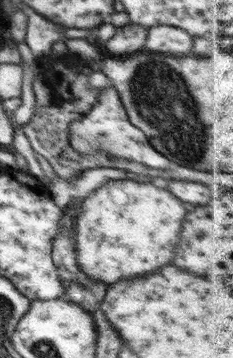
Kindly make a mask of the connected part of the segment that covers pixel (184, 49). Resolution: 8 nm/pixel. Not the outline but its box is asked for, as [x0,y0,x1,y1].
[144,26,193,55]

